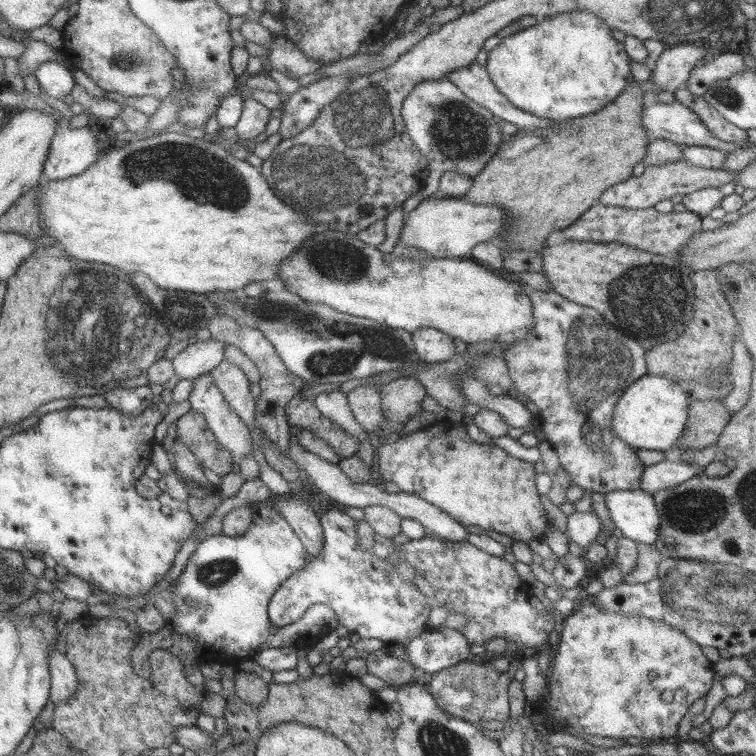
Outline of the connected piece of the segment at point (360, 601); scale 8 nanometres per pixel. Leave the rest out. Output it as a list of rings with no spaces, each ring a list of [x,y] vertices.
[[[339,506],[333,508],[316,508],[323,531],[323,550],[319,554],[307,557],[301,570],[290,574],[271,595],[267,604],[269,622],[273,626],[283,626],[303,616],[305,609],[312,604],[321,603],[329,606],[337,615],[337,622],[344,626],[352,636],[357,638],[378,638],[379,640],[398,644],[408,638],[413,638],[421,631],[428,630],[425,621],[428,619],[431,607],[428,599],[419,592],[415,584],[399,578],[395,564],[387,559],[381,559],[371,550],[363,550],[355,540],[355,520],[347,516]]]

